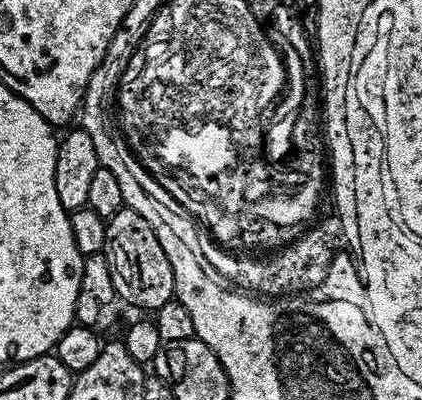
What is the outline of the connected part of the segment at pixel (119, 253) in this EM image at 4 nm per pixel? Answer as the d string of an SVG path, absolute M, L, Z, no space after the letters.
M122 206L111 219L106 220L106 225L102 254L109 261L116 296L148 313L154 313L161 305L172 302L175 299L173 265L169 265L169 257L165 257L165 252L161 250L157 233L149 229L149 221L133 213L133 209Z

